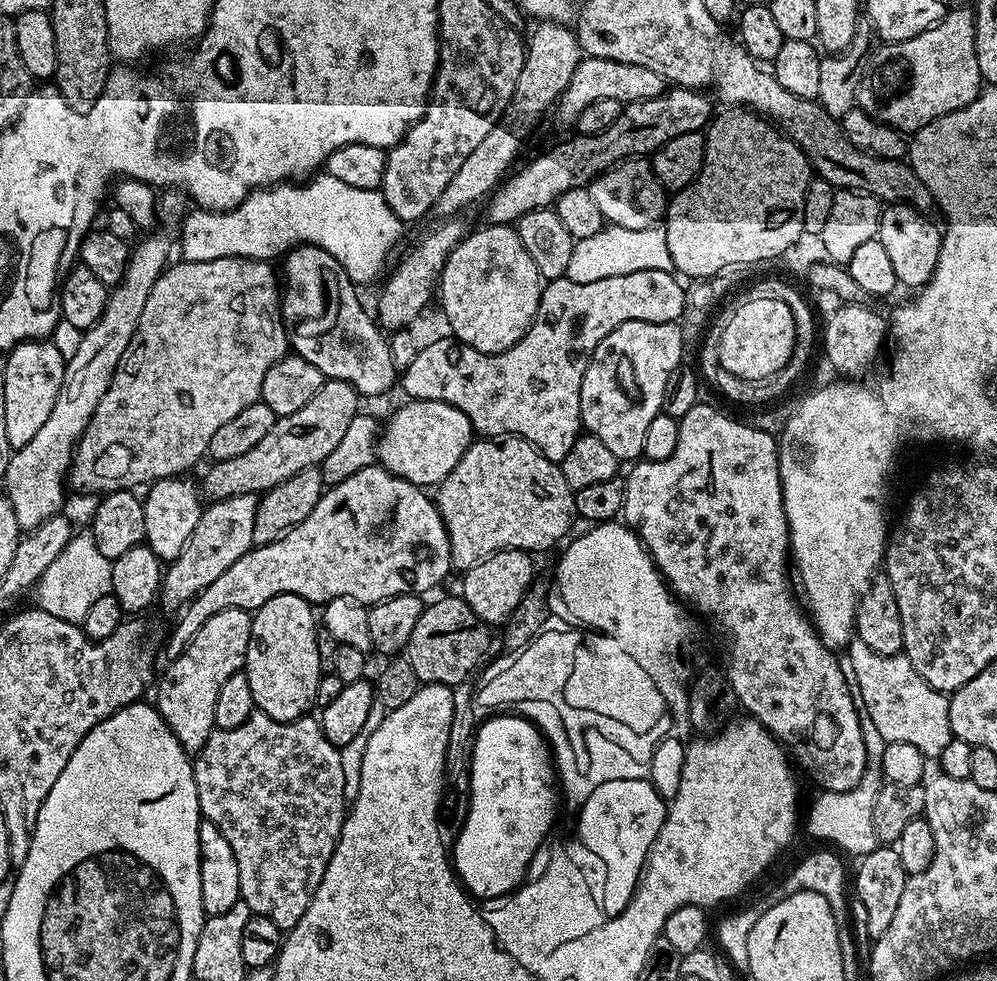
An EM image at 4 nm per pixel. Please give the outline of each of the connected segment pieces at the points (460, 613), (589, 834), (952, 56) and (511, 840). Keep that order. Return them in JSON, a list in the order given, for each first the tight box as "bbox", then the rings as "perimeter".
[{"bbox":[406,595,489,686],"perimeter":[[[463,595],[444,596],[441,600],[429,603],[422,618],[414,625],[414,634],[406,649],[406,657],[414,668],[420,684],[447,684],[457,686],[476,667],[481,667],[480,659],[488,652],[489,625],[483,624],[470,610]]]},{"bbox":[581,784,667,918],"perimeter":[[[642,784],[644,794],[632,794],[636,788],[640,786],[630,786],[626,796],[620,798],[620,804],[590,804],[581,821],[582,838],[596,854],[602,856],[610,872],[604,898],[608,918],[617,917],[629,904],[667,812],[667,803],[658,801],[646,784]]]},{"bbox":[856,7,981,134],"perimeter":[[[971,7],[956,8],[953,12],[952,9],[945,11],[944,17],[930,30],[914,38],[906,38],[906,42],[881,43],[868,60],[868,69],[862,78],[856,102],[861,110],[878,122],[897,128],[902,133],[914,134],[922,126],[974,102],[981,91],[976,53],[976,17]]]},{"bbox":[452,720,554,897],"perimeter":[[[498,720],[492,722],[482,722],[477,729],[473,739],[472,763],[468,772],[470,778],[470,808],[466,816],[466,822],[462,828],[462,832],[456,842],[456,846],[452,848],[452,861],[465,889],[475,897],[484,897],[487,893],[501,893],[508,887],[518,885],[525,879],[525,872],[528,864],[531,862],[534,854],[537,852],[542,840],[549,835],[554,824],[550,817],[552,813],[552,794],[551,781],[548,776],[548,760],[544,760],[544,748],[540,748],[540,740],[536,740],[535,732],[525,723],[516,720]]]}]

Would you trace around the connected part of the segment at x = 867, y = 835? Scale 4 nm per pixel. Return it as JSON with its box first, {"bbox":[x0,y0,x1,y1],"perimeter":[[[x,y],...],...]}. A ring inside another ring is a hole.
{"bbox":[808,656,887,858],"perimeter":[[[846,656],[841,657],[839,661],[842,676],[846,681],[846,686],[849,687],[850,696],[854,701],[854,708],[858,712],[859,726],[862,727],[862,740],[865,743],[867,752],[868,766],[866,771],[863,772],[862,778],[859,780],[858,786],[852,787],[848,791],[821,791],[819,793],[820,796],[815,800],[808,814],[808,830],[814,837],[820,840],[826,840],[834,844],[832,845],[833,847],[837,849],[842,848],[854,855],[854,858],[859,858],[867,853],[872,853],[879,845],[879,840],[877,835],[874,834],[873,828],[873,806],[874,798],[884,783],[880,764],[887,743],[882,738],[882,735],[880,735],[868,714],[864,699],[862,699],[858,679],[851,663]]]}

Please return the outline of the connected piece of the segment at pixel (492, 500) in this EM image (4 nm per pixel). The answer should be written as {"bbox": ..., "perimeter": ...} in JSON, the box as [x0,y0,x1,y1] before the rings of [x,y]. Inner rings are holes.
{"bbox":[434,436,574,573],"perimeter":[[[498,436],[495,438],[476,438],[472,445],[466,450],[466,454],[460,459],[460,465],[452,471],[448,479],[443,480],[435,489],[434,499],[436,508],[440,511],[440,516],[444,519],[444,525],[450,538],[450,550],[452,551],[452,567],[457,573],[469,572],[476,564],[480,564],[495,552],[501,552],[507,548],[517,548],[529,554],[544,552],[547,548],[552,548],[568,531],[572,528],[574,521],[574,493],[572,487],[562,478],[562,470],[559,464],[550,462],[542,455],[530,442],[523,440],[521,436]]]}

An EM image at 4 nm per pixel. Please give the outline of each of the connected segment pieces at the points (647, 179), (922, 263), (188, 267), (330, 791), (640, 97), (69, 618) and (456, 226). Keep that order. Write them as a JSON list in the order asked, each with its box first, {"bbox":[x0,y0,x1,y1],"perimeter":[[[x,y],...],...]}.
[{"bbox":[587,158,666,230],"perimeter":[[[629,158],[609,168],[587,185],[598,210],[602,210],[608,224],[626,226],[626,230],[655,228],[666,215],[666,189],[652,172],[651,163],[644,158]]]},{"bbox":[878,202,941,290],"perimeter":[[[892,202],[880,213],[880,235],[878,239],[886,249],[886,255],[896,275],[897,285],[904,284],[911,290],[919,290],[932,279],[938,266],[941,225],[931,220],[931,215],[920,212],[913,204]]]},{"bbox":[71,256,290,494],"perimeter":[[[231,256],[230,258],[214,258],[210,262],[181,259],[179,263],[169,263],[164,273],[158,278],[158,282],[154,282],[150,290],[150,298],[146,298],[146,310],[142,310],[142,318],[138,318],[134,338],[130,338],[130,346],[126,346],[126,354],[122,354],[114,378],[106,394],[102,394],[102,402],[98,402],[98,410],[94,410],[86,430],[80,435],[80,441],[76,444],[76,451],[72,453],[71,487],[73,484],[84,492],[107,494],[121,490],[136,490],[139,489],[139,484],[148,486],[157,480],[191,473],[191,468],[200,459],[208,456],[210,438],[214,438],[217,430],[225,422],[230,422],[230,418],[242,414],[246,406],[260,400],[262,378],[266,378],[266,370],[270,370],[270,366],[274,366],[274,362],[278,362],[283,356],[289,355],[290,332],[286,327],[286,321],[280,314],[272,317],[272,312],[279,313],[282,308],[282,284],[278,279],[277,269],[275,272],[269,261]]]},{"bbox":[192,711,346,930],"perimeter":[[[254,711],[250,714],[250,718],[246,718],[246,722],[242,722],[242,726],[213,730],[206,746],[202,746],[202,750],[195,753],[192,760],[192,773],[194,774],[194,786],[198,790],[201,817],[207,823],[218,826],[222,838],[226,838],[226,842],[230,842],[230,850],[234,850],[234,858],[238,862],[240,898],[246,902],[246,906],[250,906],[253,916],[270,918],[270,922],[274,922],[274,926],[278,926],[281,930],[298,926],[298,920],[306,914],[306,908],[310,906],[312,895],[322,882],[322,874],[326,874],[326,866],[330,866],[330,854],[334,854],[334,846],[340,837],[346,815],[340,750],[332,745],[330,738],[326,738],[319,719],[315,715],[305,714],[299,720],[275,720],[265,712]]]},{"bbox":[558,56,666,126],"perimeter":[[[593,56],[581,59],[578,70],[570,78],[570,84],[561,94],[558,101],[560,120],[569,126],[575,125],[576,120],[590,106],[590,102],[602,102],[602,98],[614,98],[623,106],[642,102],[650,98],[658,98],[666,90],[666,81],[662,74],[655,70],[646,70],[646,66],[634,66],[631,62],[614,62],[610,58],[594,58]]]},{"bbox":[34,531,112,624],"perimeter":[[[77,531],[72,541],[50,562],[50,570],[40,576],[40,583],[34,589],[35,603],[46,614],[62,618],[71,624],[80,624],[86,618],[90,606],[98,598],[109,595],[112,591],[112,561],[107,560],[94,546],[91,531]]]},{"bbox":[374,218,470,333],"perimeter":[[[444,218],[436,222],[440,224],[434,225],[401,260],[400,265],[381,290],[380,301],[377,302],[376,308],[374,307],[381,329],[393,333],[400,328],[412,328],[415,320],[423,314],[424,307],[431,300],[433,303],[448,255],[464,241],[464,237],[470,231],[470,225],[460,219],[464,218]]]}]

